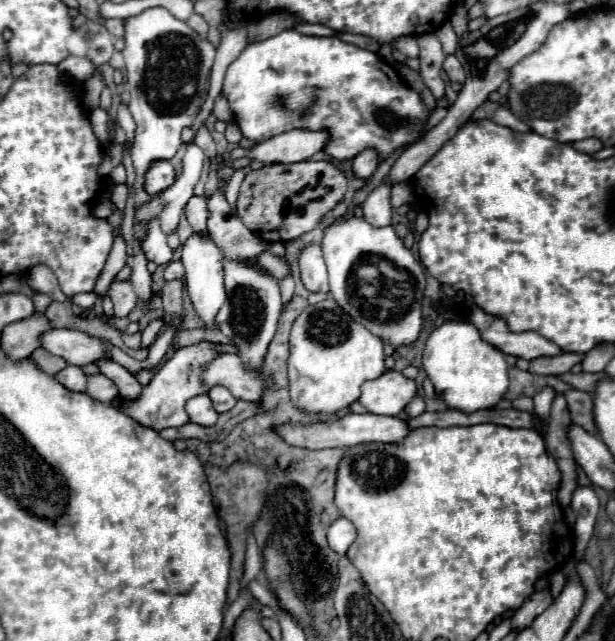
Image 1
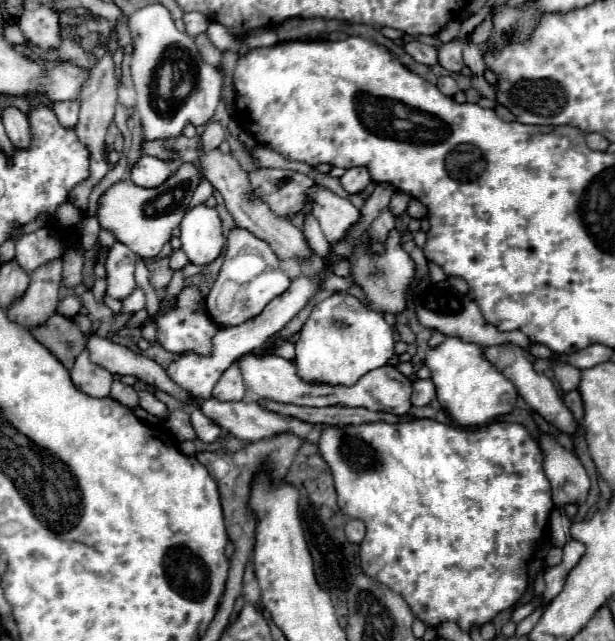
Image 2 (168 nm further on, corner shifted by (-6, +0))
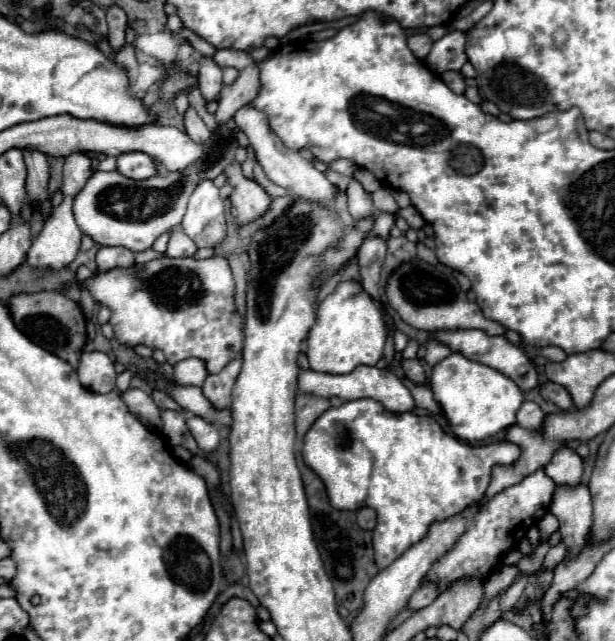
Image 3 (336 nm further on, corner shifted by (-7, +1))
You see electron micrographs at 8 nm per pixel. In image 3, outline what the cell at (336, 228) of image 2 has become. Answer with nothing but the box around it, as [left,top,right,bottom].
[237,105,337,207]

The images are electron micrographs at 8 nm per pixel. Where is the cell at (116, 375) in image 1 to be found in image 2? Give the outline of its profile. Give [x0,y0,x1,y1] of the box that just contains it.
[138,392,168,420]

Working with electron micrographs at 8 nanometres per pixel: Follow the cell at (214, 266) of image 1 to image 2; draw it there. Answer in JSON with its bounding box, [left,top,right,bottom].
[180,204,224,266]

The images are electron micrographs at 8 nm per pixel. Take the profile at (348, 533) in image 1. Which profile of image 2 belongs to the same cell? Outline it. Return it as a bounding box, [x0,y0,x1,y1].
[346,520,366,544]

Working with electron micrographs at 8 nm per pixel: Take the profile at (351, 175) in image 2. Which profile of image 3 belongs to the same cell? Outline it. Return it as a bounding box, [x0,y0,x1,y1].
[347,177,375,217]

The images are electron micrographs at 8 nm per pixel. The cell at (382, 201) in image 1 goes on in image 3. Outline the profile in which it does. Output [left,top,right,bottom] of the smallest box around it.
[357,235,387,301]

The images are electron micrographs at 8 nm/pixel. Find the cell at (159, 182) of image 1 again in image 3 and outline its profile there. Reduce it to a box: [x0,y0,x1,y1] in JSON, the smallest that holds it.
[117,153,157,181]

